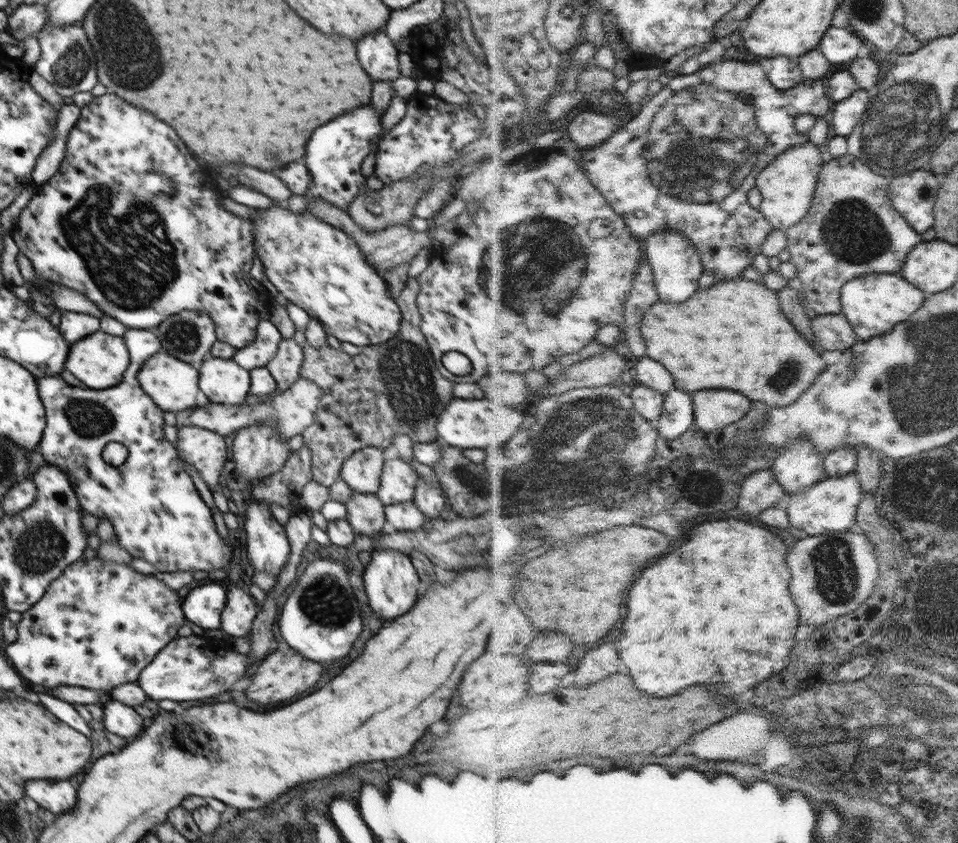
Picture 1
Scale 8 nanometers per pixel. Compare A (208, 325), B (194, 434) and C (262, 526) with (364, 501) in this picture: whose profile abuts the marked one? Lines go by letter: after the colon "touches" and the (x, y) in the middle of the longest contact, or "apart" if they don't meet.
A: apart
B: apart
C: apart

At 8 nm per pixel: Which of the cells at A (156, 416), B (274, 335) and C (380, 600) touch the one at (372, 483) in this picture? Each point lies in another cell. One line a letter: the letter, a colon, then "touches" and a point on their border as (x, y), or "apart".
A: apart
B: apart
C: apart

